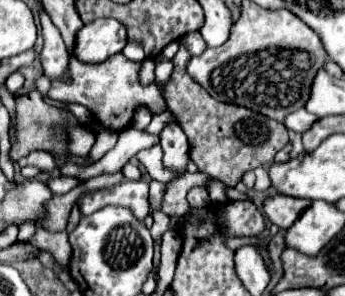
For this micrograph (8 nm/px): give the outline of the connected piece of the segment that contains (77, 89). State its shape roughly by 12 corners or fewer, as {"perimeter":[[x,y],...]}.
{"perimeter":[[71,59],[71,83],[51,83],[55,101],[81,103],[111,131],[137,105],[165,109],[155,83],[141,87],[139,63]]}

